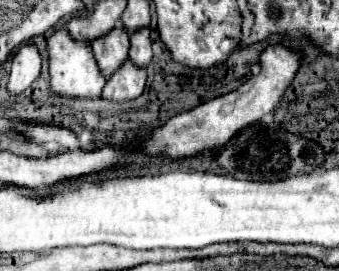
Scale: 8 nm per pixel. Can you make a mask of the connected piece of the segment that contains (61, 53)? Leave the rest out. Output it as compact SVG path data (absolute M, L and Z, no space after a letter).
M65 27L51 33L47 39L49 51L49 73L51 73L51 91L67 97L99 97L105 85L105 77L101 75L97 61L93 59L93 51L89 43L77 43L69 35Z

